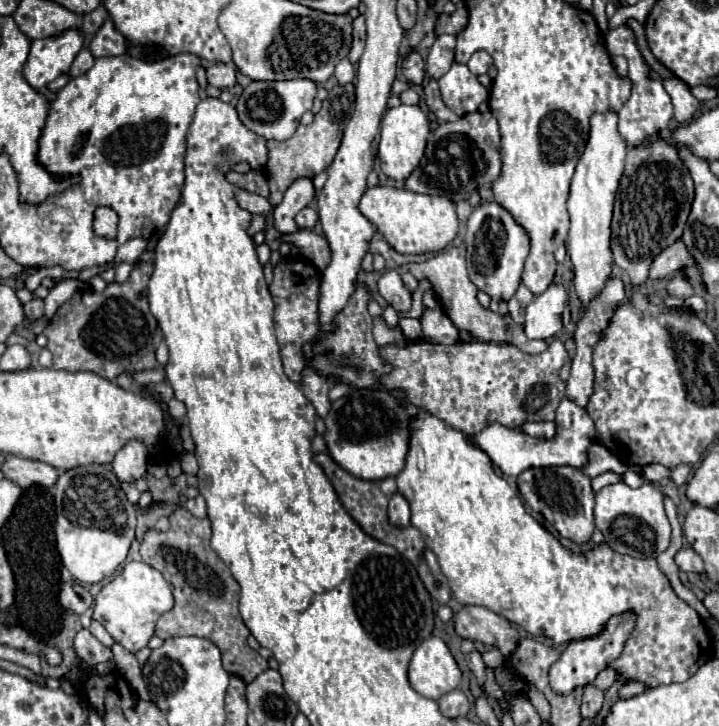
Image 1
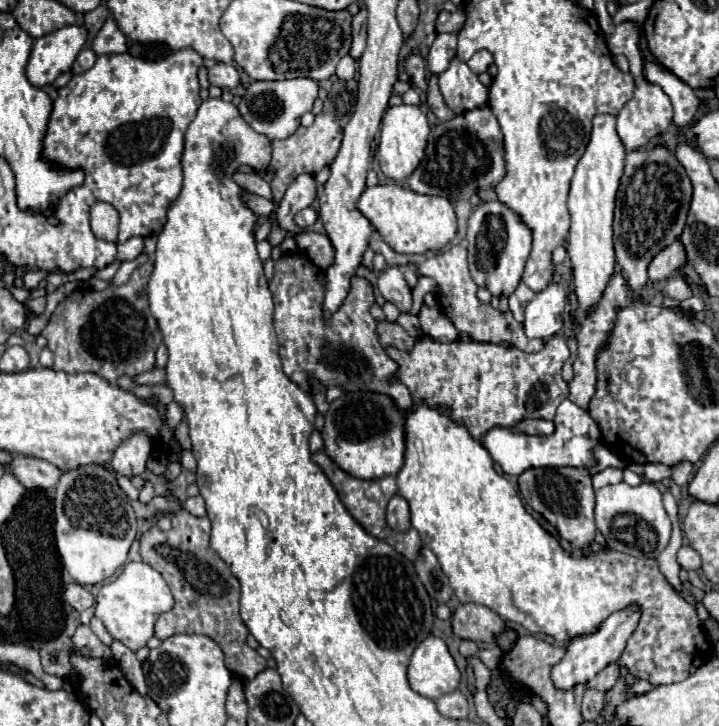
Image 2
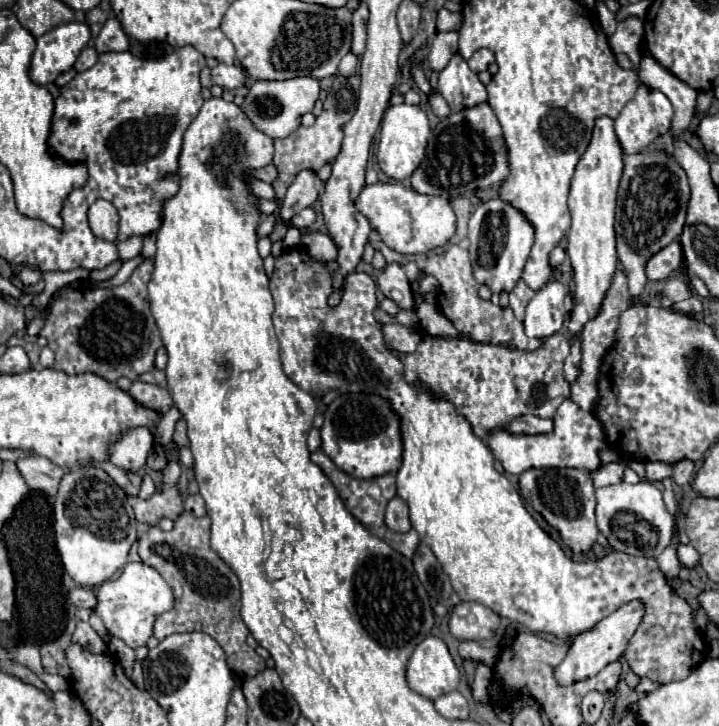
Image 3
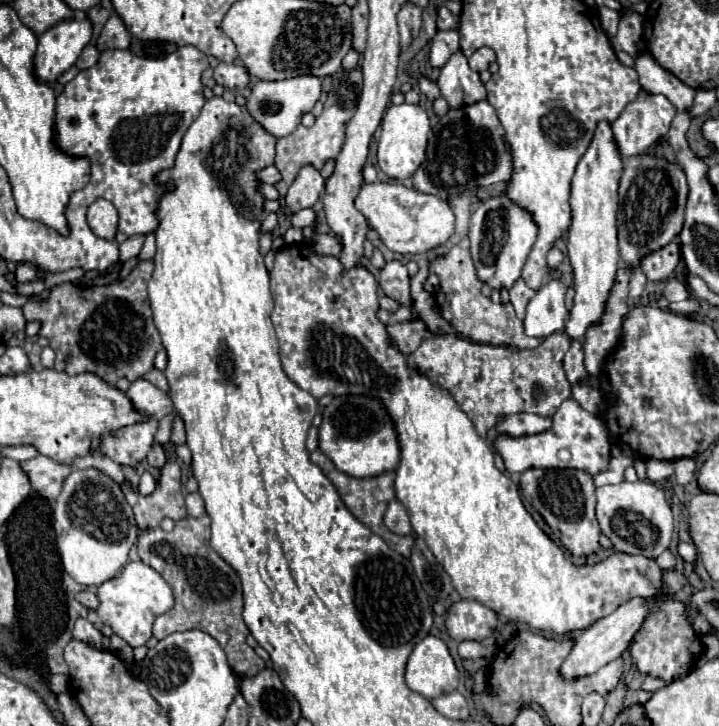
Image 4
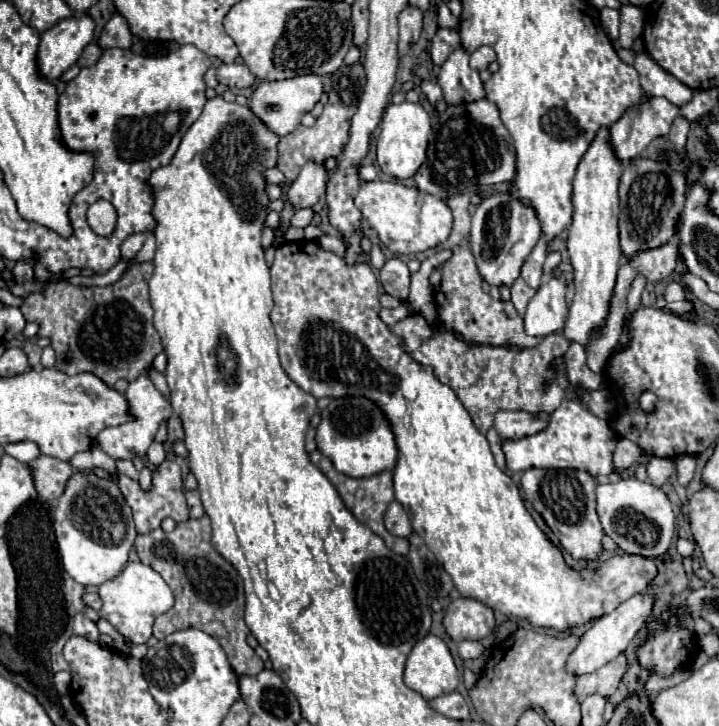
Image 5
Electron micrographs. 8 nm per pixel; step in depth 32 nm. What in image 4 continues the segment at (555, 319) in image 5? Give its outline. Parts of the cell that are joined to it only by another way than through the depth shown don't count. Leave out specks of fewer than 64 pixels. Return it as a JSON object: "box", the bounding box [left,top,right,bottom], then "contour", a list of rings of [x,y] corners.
{"box":[526,280,568,338],"contour":[[[548,280],[526,306],[526,334],[546,338],[564,328],[568,310],[564,306],[566,286],[560,280]]]}

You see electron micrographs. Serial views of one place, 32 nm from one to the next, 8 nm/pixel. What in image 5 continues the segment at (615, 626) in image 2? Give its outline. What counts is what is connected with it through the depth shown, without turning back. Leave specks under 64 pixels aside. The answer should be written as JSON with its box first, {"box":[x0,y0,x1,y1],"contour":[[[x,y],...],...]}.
{"box":[566,594,654,674],"contour":[[[644,594],[644,596],[632,596],[626,602],[622,602],[614,612],[598,618],[590,630],[586,630],[580,636],[580,642],[576,646],[576,650],[570,654],[568,662],[566,662],[566,670],[568,674],[590,674],[596,672],[600,666],[608,664],[612,658],[616,658],[618,654],[622,654],[630,640],[638,634],[638,630],[646,624],[646,620],[652,616],[652,608],[654,608],[654,594]]]}

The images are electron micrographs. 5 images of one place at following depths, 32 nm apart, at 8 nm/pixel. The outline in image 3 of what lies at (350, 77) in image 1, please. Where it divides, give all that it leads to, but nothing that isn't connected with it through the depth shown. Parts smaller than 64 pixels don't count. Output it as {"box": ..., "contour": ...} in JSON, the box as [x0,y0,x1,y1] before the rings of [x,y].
{"box":[338,52,358,78],"contour":[[[350,52],[350,54],[346,54],[346,56],[342,58],[342,62],[340,62],[340,66],[338,66],[338,74],[344,76],[344,78],[350,78],[352,74],[356,74],[356,68],[358,68],[358,58]]]}

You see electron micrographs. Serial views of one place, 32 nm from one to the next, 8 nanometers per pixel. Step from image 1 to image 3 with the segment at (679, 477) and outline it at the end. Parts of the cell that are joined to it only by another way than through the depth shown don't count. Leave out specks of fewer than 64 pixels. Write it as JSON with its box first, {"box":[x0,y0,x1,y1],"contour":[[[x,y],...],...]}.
{"box":[672,460,694,486],"contour":[[[680,460],[680,462],[674,464],[674,474],[672,474],[672,478],[674,478],[674,482],[676,482],[678,486],[688,484],[688,482],[692,480],[692,476],[694,476],[694,462],[690,462],[690,460]]]}

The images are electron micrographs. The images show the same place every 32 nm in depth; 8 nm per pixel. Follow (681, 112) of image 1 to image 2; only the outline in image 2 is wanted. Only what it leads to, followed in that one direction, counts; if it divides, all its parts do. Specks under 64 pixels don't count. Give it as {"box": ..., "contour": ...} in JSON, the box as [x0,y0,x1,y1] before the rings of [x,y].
{"box":[644,62,700,128],"contour":[[[644,62],[644,76],[646,80],[660,84],[662,90],[670,96],[672,106],[674,106],[674,124],[678,128],[688,126],[700,106],[700,100],[696,98],[694,90],[688,84],[680,82],[680,78],[676,78],[672,72],[652,62]]]}

